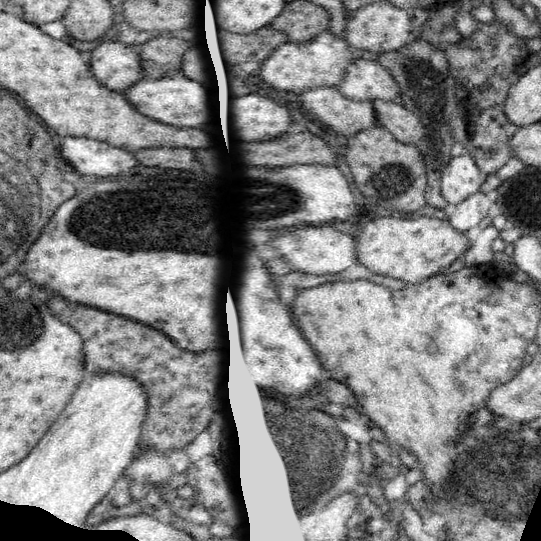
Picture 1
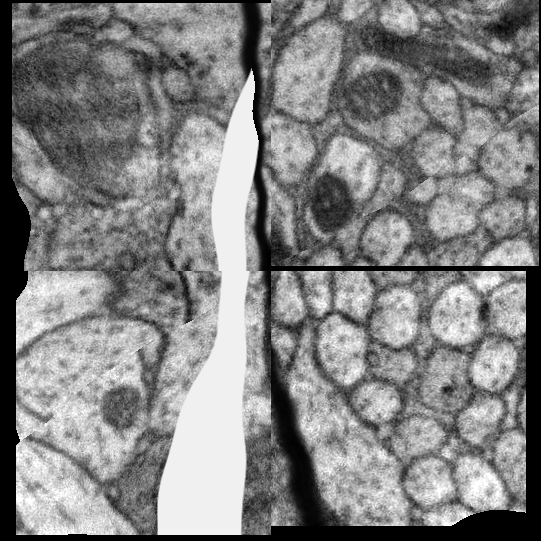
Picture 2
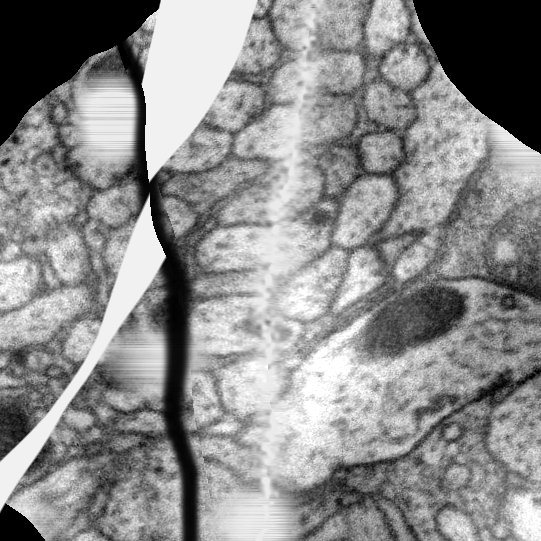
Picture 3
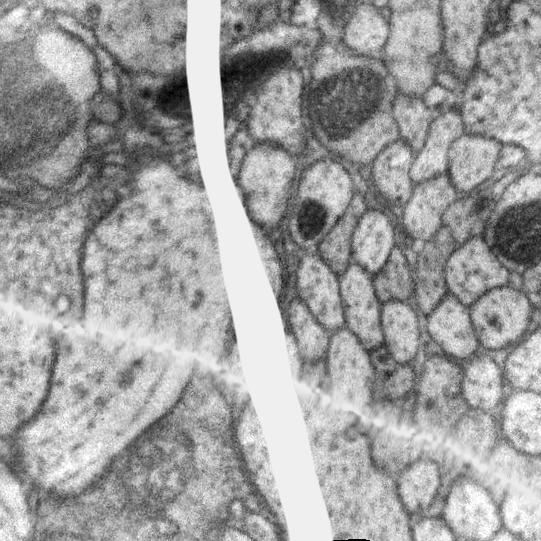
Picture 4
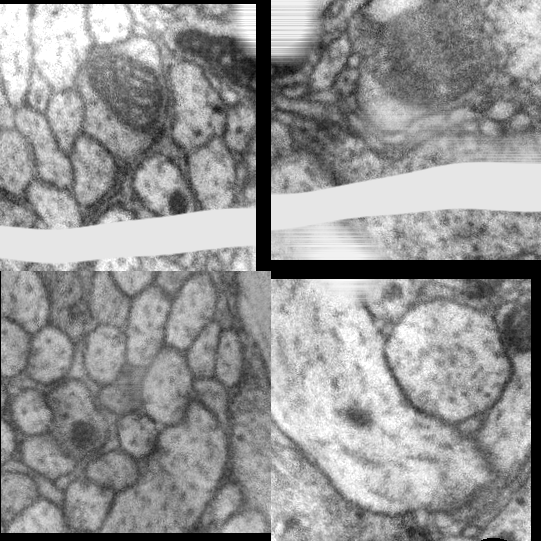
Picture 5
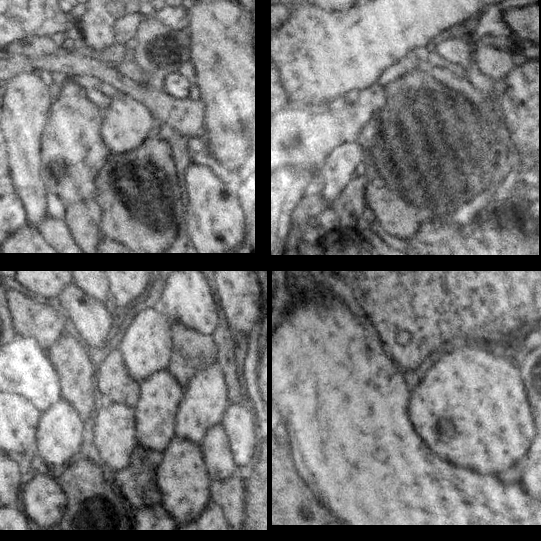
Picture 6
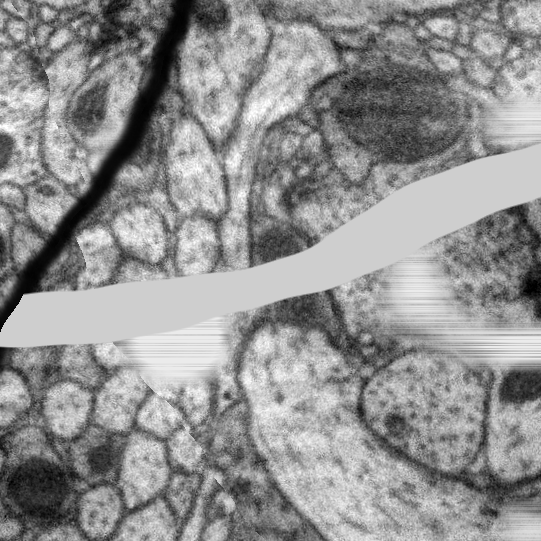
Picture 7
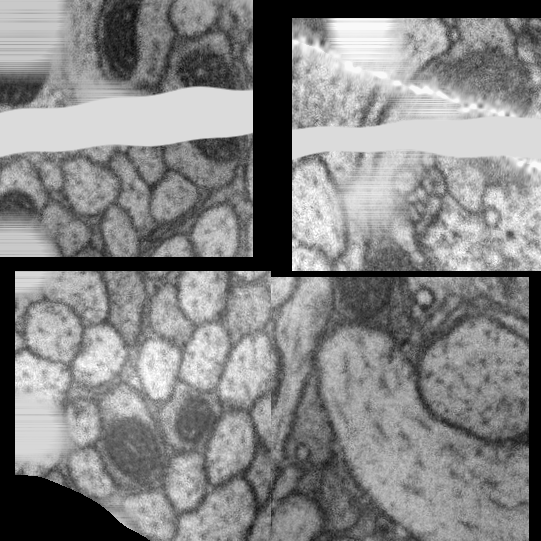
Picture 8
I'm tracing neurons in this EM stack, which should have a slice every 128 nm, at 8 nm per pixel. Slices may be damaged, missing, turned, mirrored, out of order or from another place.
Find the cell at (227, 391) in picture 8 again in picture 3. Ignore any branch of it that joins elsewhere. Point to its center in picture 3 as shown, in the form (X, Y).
(307, 298)

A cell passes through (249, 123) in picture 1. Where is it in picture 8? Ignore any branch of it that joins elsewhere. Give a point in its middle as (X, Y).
(205, 282)

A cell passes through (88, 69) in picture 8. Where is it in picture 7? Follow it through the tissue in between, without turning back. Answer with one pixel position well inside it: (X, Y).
(67, 72)

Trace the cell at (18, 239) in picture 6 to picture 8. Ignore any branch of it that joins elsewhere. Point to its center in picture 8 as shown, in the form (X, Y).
(90, 189)

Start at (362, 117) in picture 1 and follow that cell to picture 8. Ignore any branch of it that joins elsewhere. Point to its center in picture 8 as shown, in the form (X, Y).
(171, 198)

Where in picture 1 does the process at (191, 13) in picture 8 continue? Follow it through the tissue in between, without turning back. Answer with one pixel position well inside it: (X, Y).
(461, 178)

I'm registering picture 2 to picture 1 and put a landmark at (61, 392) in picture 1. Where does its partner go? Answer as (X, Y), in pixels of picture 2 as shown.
(103, 335)

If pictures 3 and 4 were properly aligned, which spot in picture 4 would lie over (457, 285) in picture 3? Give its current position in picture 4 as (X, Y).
(181, 382)

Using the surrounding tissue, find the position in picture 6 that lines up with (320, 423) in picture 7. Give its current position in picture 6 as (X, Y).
(372, 437)

